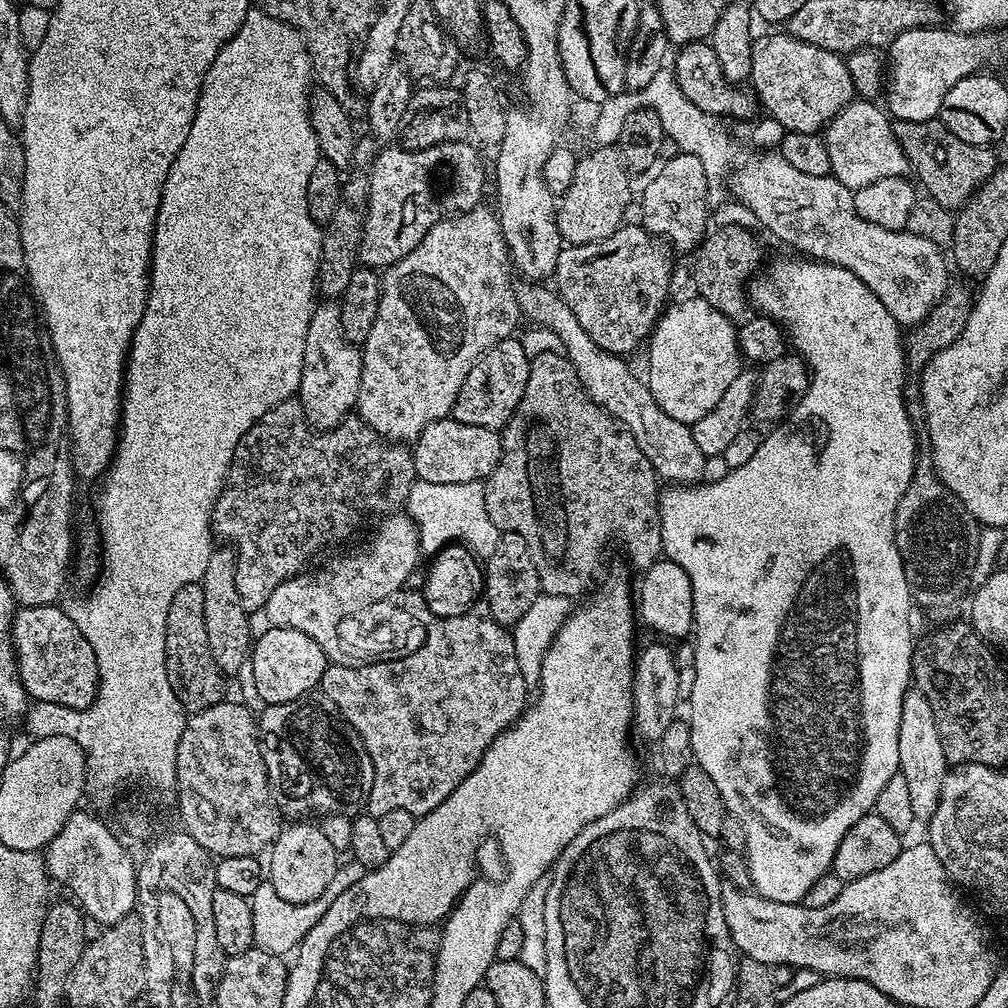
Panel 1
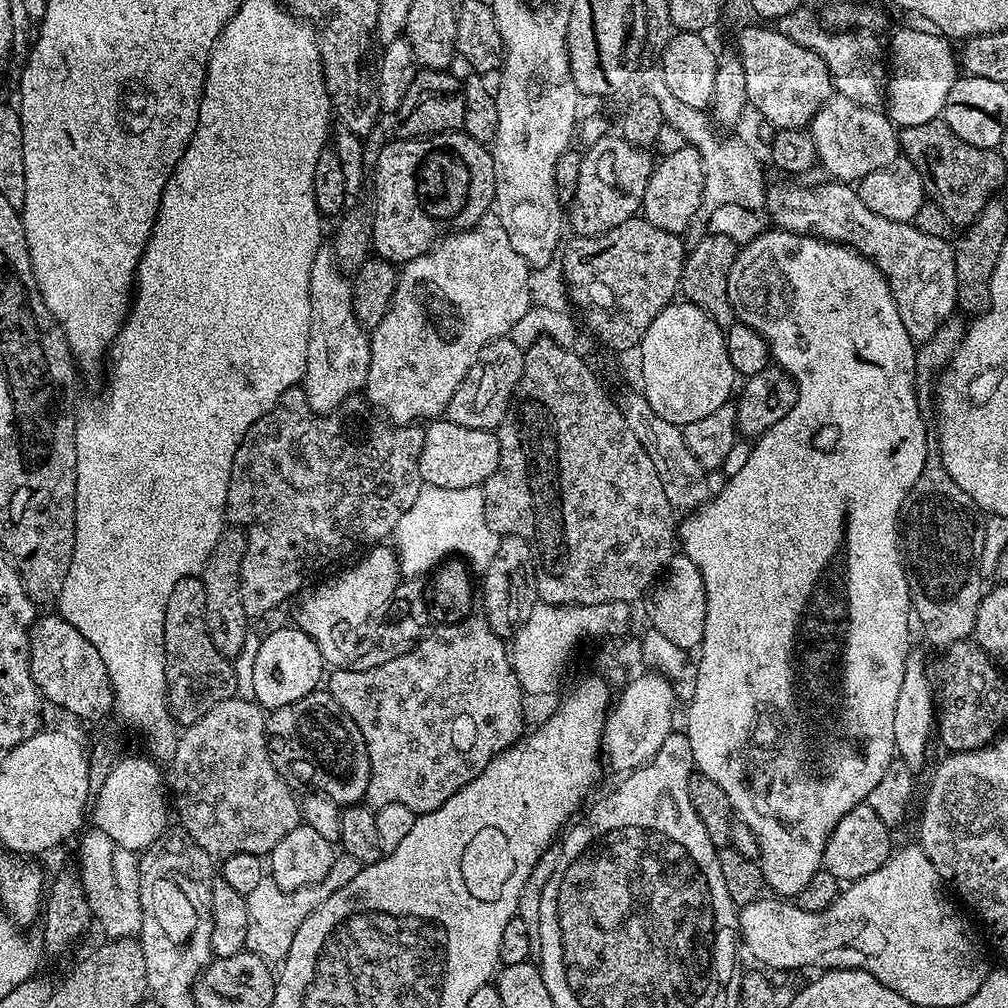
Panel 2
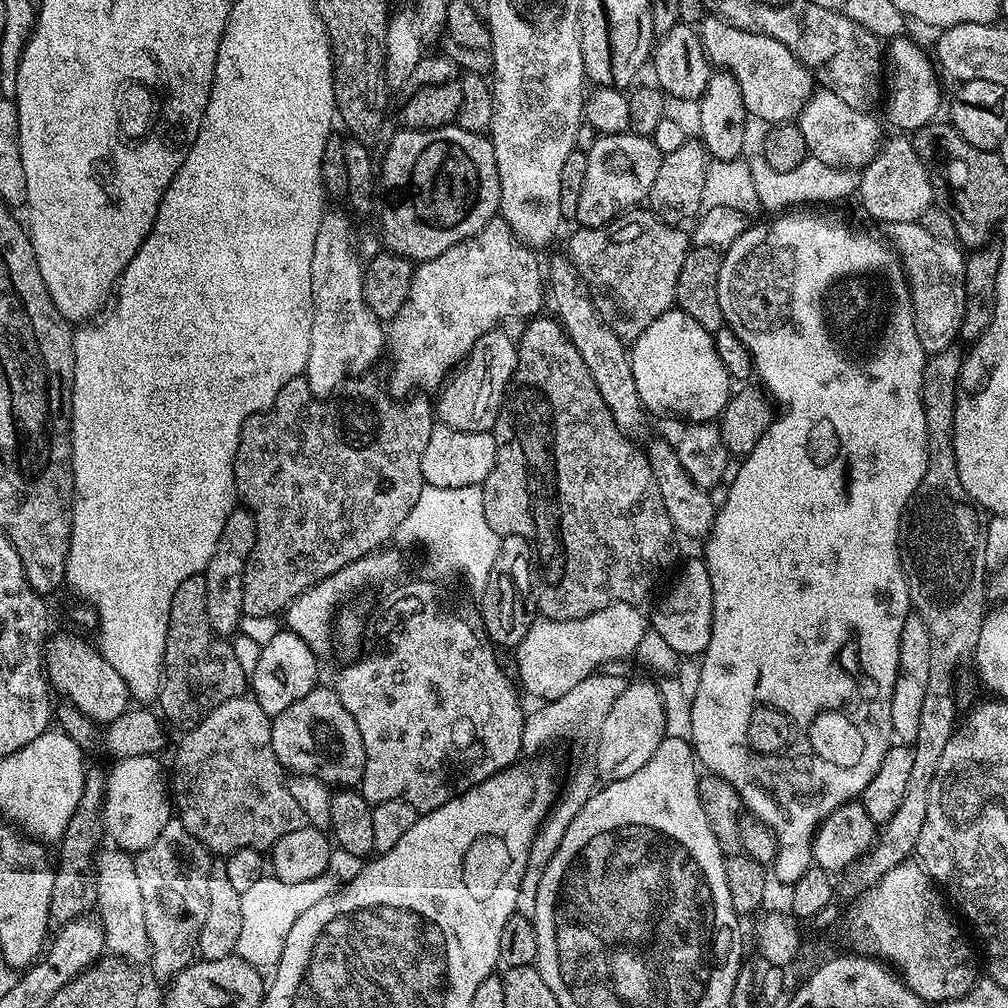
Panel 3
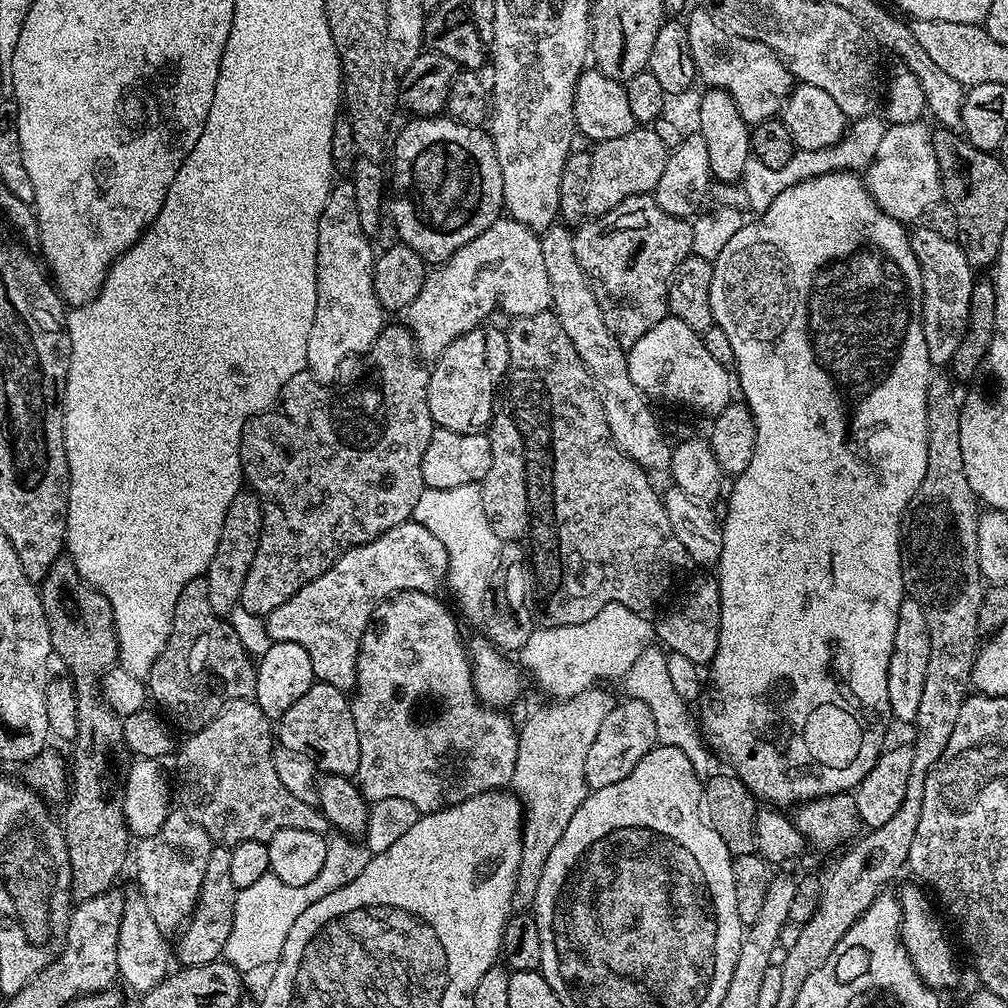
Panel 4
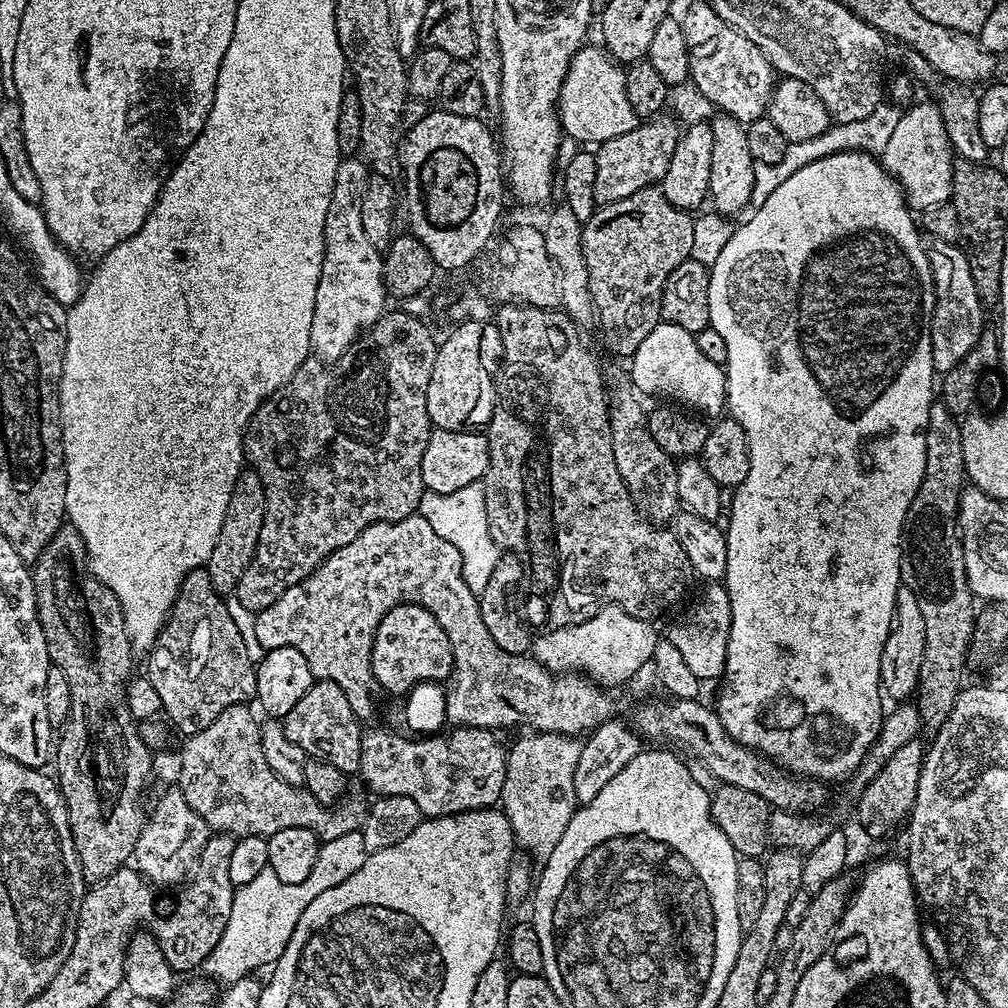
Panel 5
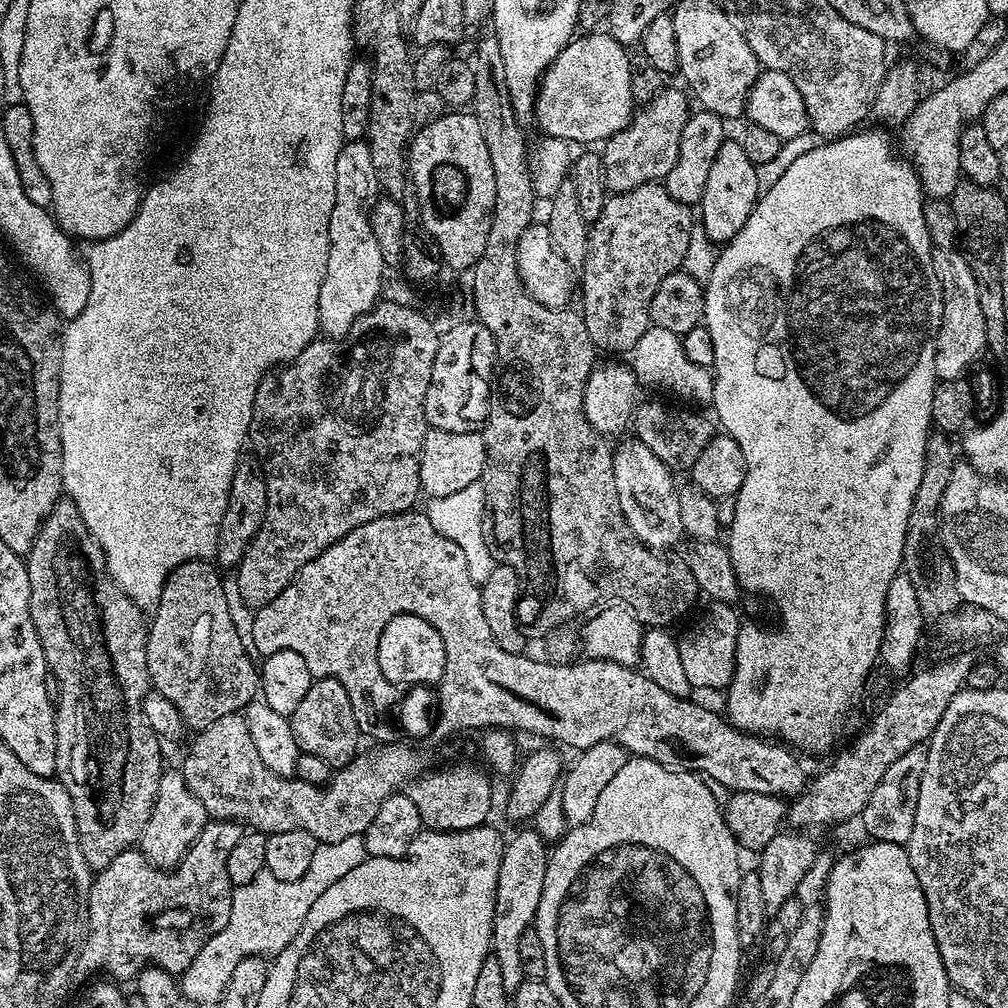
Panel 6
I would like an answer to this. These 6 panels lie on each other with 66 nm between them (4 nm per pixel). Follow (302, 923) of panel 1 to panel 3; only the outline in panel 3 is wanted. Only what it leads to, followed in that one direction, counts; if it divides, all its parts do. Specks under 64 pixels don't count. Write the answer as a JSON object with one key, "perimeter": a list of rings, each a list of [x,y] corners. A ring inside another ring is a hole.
{"perimeter":[[[333,847],[326,870],[318,874],[318,878],[310,878],[310,882],[291,884],[282,882],[275,874],[265,874],[255,886],[250,886],[250,890],[240,893],[242,930],[238,933],[235,955],[261,970],[275,969],[276,963],[282,958],[282,946],[286,946],[286,937],[294,927],[294,922],[298,922],[299,916],[310,910],[310,906],[322,902],[322,898],[337,892],[342,885],[358,878],[364,865],[365,861],[361,857]]]}

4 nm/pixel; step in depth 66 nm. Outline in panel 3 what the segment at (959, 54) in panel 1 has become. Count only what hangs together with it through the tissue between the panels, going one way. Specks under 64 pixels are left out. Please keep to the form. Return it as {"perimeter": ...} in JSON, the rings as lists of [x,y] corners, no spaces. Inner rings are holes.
{"perimeter":[[[901,36],[891,39],[890,48],[886,50],[886,118],[890,125],[898,132],[915,132],[925,125],[931,123],[940,108],[940,88],[936,85],[937,71],[935,70],[931,57],[922,52],[908,36]]]}

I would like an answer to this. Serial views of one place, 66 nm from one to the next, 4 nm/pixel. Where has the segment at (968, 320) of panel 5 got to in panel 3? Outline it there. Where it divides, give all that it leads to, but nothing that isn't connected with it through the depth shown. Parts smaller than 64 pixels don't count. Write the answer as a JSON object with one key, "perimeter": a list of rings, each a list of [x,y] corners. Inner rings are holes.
{"perimeter":[[[919,222],[889,224],[886,232],[887,239],[904,265],[908,289],[912,292],[916,329],[925,353],[941,352],[953,347],[957,343],[966,310],[965,253],[955,243],[947,244],[942,242],[942,238],[934,238],[922,230]]]}

